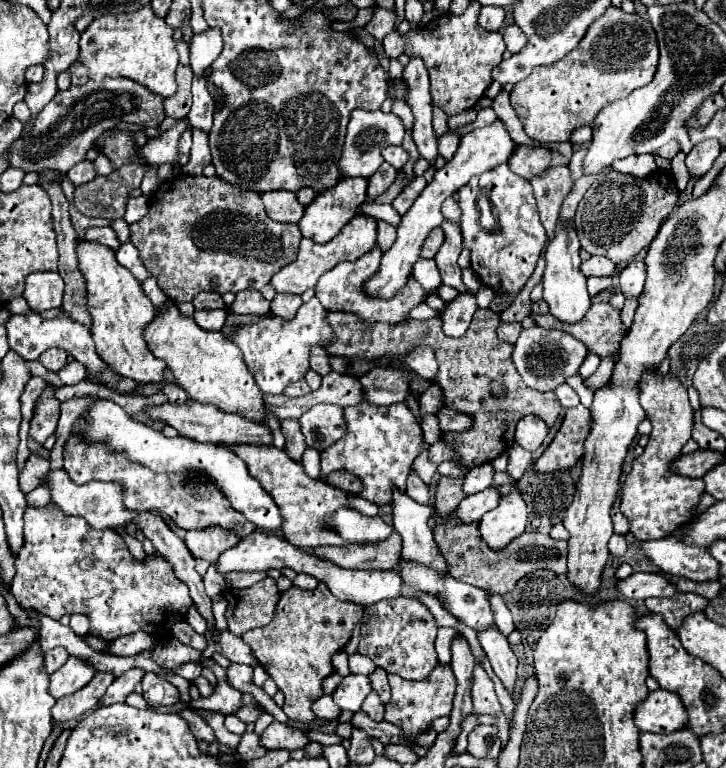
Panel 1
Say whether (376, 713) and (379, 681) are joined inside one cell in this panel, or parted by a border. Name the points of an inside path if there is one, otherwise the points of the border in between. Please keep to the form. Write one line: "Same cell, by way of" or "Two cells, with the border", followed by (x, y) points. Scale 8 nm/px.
Two cells, with the border (373, 689), (374, 692), (378, 694), (380, 700), (382, 700), (382, 702), (385, 705)

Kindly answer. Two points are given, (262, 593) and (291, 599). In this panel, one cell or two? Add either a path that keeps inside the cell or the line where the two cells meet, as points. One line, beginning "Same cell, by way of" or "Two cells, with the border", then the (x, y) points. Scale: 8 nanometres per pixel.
Two cells, with the border (242, 637), (246, 632), (266, 627), (268, 624), (270, 624), (270, 622), (272, 622), (275, 616), (275, 609), (278, 605), (281, 593)

